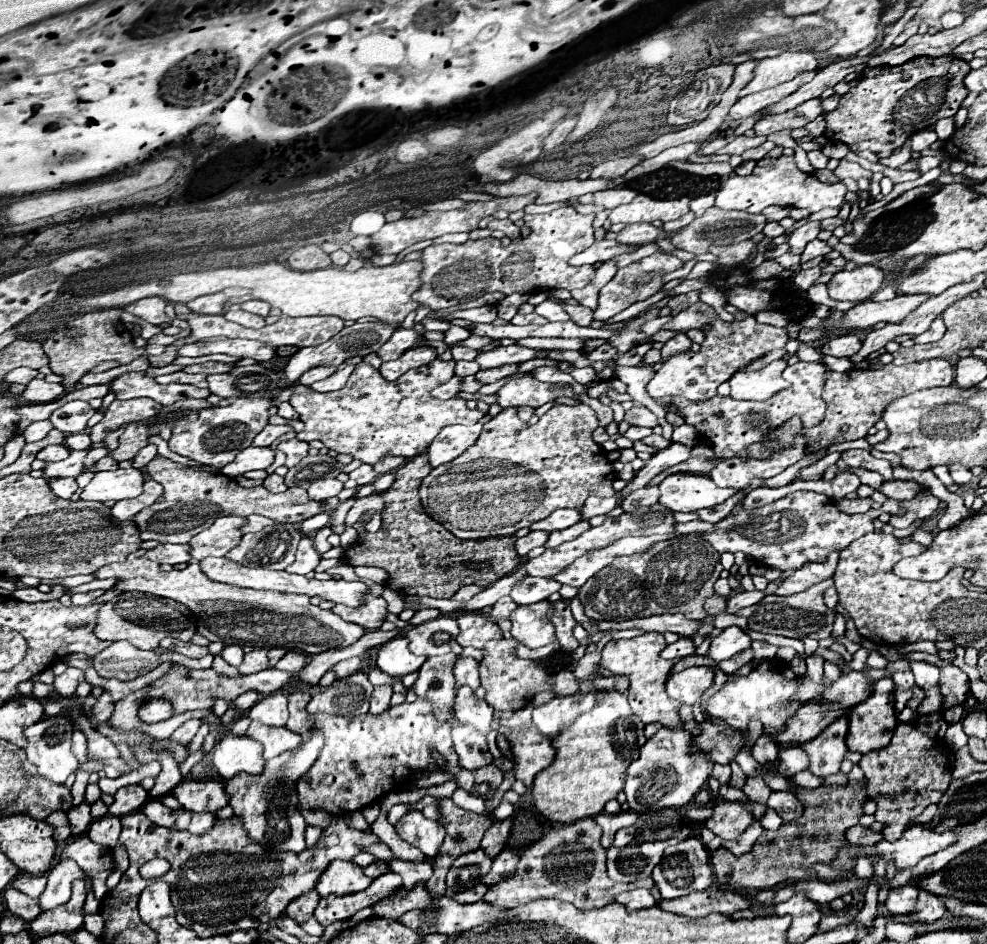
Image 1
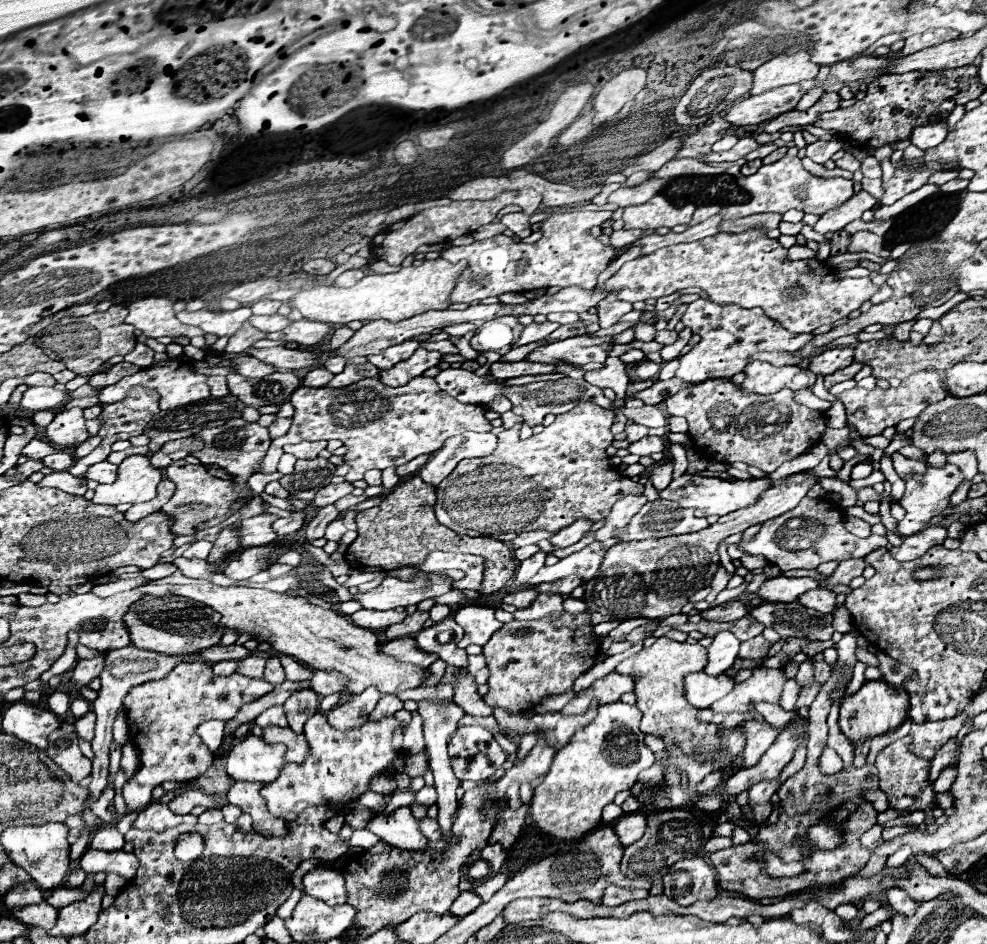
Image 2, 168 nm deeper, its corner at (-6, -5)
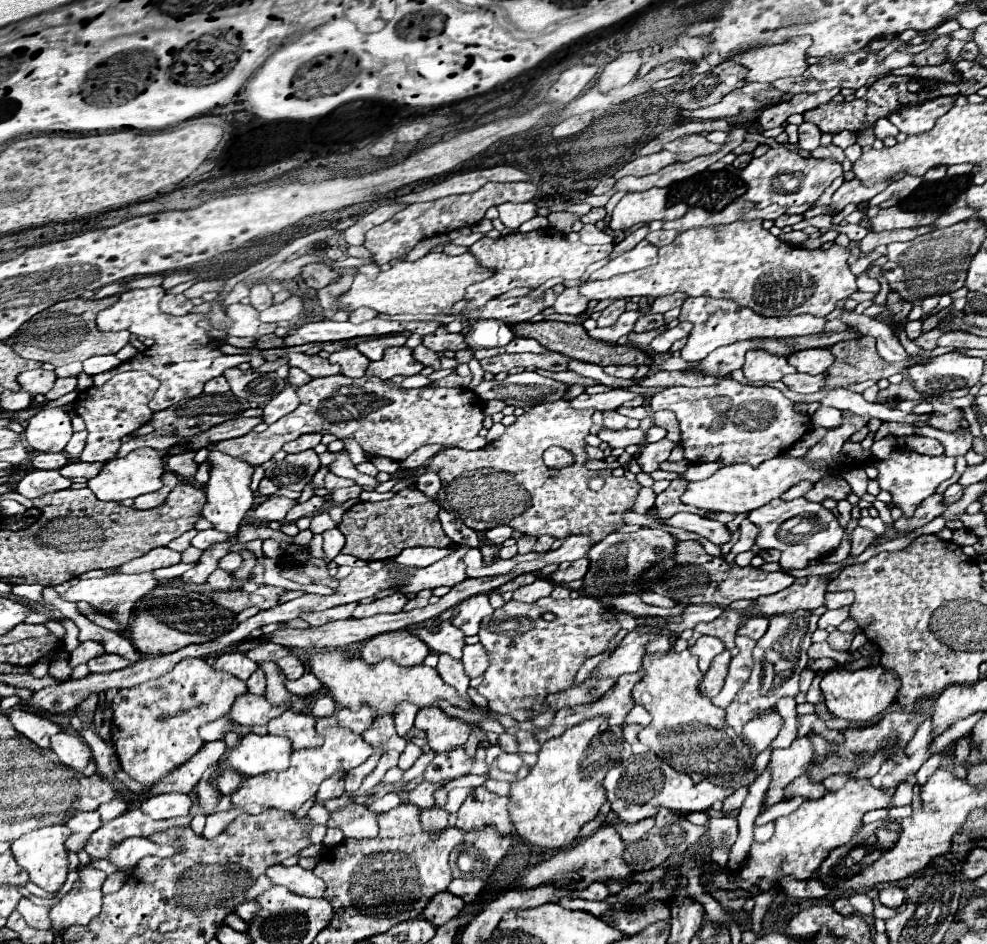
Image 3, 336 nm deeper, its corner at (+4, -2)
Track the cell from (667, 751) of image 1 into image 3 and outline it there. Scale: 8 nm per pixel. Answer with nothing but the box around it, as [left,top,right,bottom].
[727,609,819,733]

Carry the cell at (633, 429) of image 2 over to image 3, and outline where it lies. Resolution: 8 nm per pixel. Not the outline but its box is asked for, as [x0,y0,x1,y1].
[603,411,627,431]

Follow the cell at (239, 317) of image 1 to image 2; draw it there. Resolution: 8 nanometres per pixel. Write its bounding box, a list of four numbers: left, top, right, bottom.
[251,314,291,332]

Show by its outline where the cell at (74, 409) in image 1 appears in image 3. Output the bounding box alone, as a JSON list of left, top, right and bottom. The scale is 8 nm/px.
[25,409,73,451]

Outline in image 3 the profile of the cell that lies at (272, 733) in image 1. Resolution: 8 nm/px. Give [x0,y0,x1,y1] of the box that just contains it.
[267,711,321,749]

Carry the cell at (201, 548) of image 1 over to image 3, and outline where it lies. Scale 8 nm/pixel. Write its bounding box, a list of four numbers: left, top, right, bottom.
[253,497,295,525]

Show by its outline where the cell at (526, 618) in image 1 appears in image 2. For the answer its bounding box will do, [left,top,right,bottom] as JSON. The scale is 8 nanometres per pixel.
[513,594,563,620]

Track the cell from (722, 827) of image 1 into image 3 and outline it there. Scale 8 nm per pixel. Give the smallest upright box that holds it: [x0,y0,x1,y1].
[765,737,813,809]

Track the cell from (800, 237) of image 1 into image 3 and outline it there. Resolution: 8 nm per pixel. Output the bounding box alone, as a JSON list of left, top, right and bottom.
[829,179,891,215]

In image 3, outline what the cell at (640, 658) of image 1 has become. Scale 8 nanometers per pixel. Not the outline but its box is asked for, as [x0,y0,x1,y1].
[633,649,757,789]

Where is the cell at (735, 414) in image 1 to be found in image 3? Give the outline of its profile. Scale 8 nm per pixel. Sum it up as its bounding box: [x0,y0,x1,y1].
[649,377,811,467]

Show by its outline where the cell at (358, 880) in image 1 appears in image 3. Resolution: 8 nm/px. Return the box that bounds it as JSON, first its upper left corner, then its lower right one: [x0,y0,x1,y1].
[267,865,325,897]

